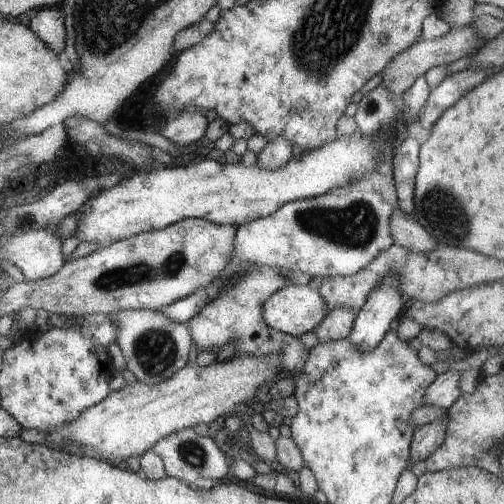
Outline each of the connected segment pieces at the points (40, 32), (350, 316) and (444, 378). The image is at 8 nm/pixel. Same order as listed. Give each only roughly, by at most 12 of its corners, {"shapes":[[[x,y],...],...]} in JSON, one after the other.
{"shapes":[[[58,6],[41,7],[30,29],[54,54],[63,50],[65,29]],[[332,308],[312,332],[318,343],[345,338],[356,313]],[[463,371],[439,373],[426,386],[424,404],[450,407],[462,393]]]}

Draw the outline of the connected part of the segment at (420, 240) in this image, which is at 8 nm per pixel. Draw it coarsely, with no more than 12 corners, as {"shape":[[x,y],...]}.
{"shape":[[395,209],[390,216],[393,244],[411,252],[438,246],[413,217]]}

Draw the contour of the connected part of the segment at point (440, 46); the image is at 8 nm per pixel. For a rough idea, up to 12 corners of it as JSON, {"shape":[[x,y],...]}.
{"shape":[[471,25],[397,52],[380,84],[399,99],[429,68],[483,43]]}

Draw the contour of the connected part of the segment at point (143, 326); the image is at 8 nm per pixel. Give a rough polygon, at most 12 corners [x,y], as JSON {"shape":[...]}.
{"shape":[[161,311],[108,314],[126,369],[146,385],[192,360],[184,323]]}

